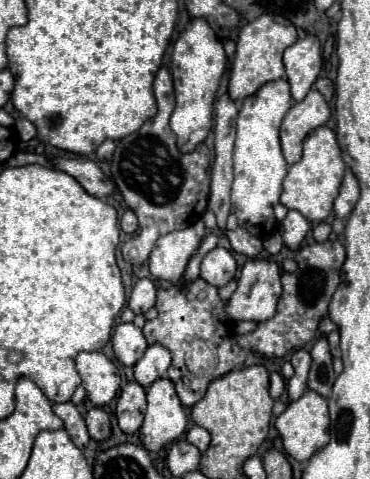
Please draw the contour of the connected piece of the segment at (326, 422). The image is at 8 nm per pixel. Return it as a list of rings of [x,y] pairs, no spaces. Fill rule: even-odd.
[[[306,390],[298,400],[290,402],[290,406],[276,420],[276,430],[280,432],[280,436],[284,440],[284,450],[298,462],[310,460],[310,456],[318,448],[328,444],[328,440],[330,440],[328,426],[330,426],[330,416],[328,416],[326,398],[318,396],[318,392],[310,392],[310,390]]]

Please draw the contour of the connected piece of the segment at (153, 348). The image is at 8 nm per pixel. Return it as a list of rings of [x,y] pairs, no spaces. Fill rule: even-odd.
[[[150,344],[146,348],[144,356],[134,366],[136,382],[140,386],[148,388],[154,380],[166,376],[166,370],[168,370],[170,362],[172,362],[172,356],[170,356],[168,348],[162,348],[162,344]]]

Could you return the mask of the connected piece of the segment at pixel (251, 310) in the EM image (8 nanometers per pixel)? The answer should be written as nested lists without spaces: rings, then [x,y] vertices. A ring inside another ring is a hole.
[[[250,258],[242,266],[238,288],[228,300],[226,314],[232,320],[268,320],[276,312],[282,294],[280,266],[274,260]]]

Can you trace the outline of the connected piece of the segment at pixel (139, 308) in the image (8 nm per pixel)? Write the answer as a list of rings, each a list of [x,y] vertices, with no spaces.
[[[148,278],[138,280],[132,288],[130,298],[128,298],[128,308],[134,314],[144,314],[154,304],[156,304],[156,286],[152,284],[152,280],[148,280]]]

